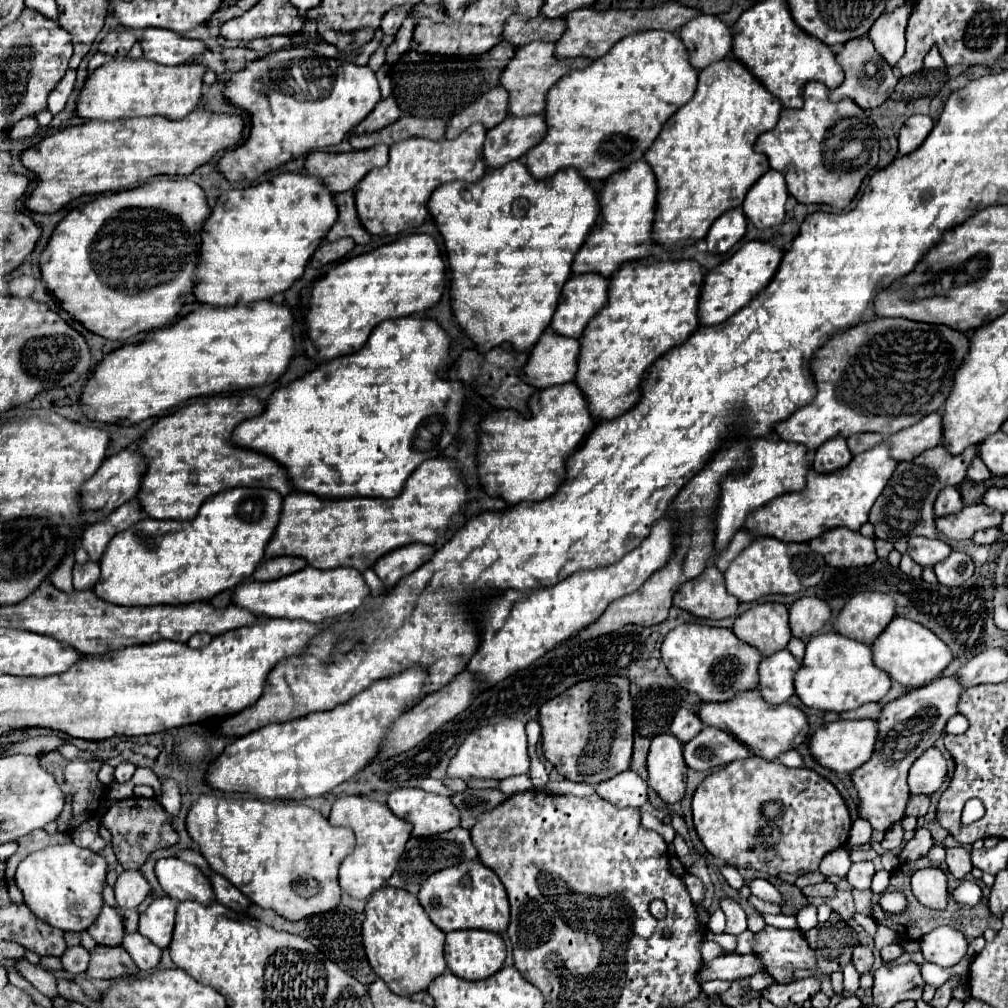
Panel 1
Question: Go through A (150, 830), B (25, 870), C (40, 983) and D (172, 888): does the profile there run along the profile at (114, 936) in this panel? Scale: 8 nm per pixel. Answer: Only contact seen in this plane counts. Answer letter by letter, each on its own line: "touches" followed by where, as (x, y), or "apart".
A: apart
B: touches (96, 918)
C: apart
D: apart

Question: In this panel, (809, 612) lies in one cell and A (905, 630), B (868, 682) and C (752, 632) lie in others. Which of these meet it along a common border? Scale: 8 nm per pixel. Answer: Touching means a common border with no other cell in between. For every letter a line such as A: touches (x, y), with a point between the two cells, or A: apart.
A: apart
B: touches (815, 634)
C: touches (788, 622)

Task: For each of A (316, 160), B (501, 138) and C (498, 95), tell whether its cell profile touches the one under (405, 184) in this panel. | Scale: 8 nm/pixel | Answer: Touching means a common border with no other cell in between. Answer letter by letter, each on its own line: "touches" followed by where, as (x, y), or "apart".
A: touches (374, 167)
B: touches (482, 150)
C: touches (466, 128)

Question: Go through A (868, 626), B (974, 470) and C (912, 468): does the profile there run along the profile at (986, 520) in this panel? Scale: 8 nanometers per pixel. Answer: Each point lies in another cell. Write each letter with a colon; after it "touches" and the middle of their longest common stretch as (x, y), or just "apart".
A: apart
B: apart
C: touches (936, 528)

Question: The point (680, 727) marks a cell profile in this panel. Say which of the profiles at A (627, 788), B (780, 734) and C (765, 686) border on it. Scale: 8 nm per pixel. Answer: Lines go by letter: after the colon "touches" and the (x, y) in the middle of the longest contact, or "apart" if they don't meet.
A: apart
B: touches (700, 719)
C: apart

